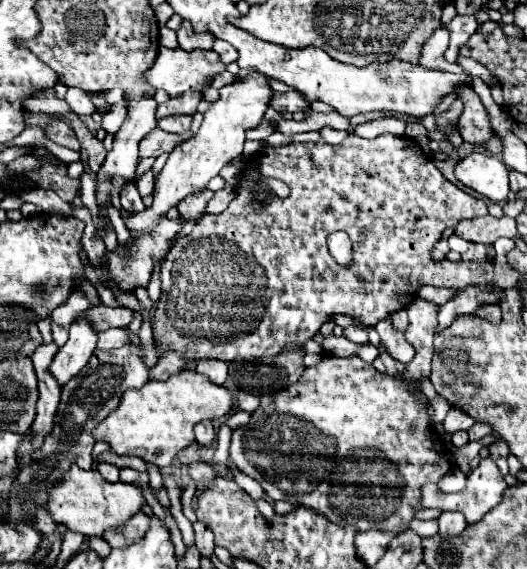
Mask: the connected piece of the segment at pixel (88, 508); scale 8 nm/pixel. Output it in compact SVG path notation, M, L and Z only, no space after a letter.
M73 464L69 472L65 472L59 482L49 490L47 512L55 524L65 526L67 530L81 532L85 536L101 536L109 528L123 526L135 512L141 510L143 504L145 498L141 488L123 482L109 484L101 478L97 470L83 470Z

